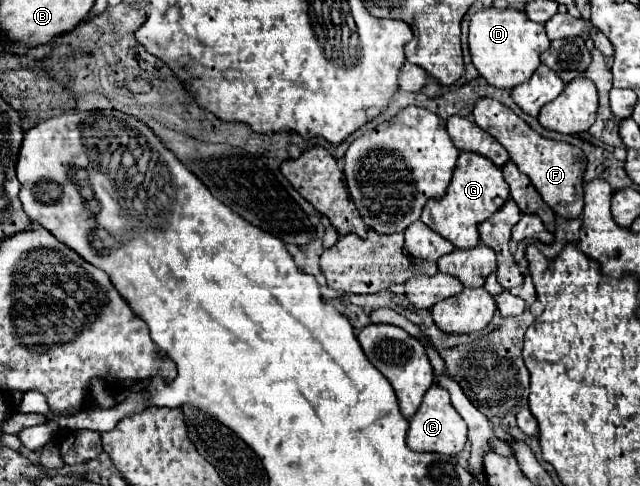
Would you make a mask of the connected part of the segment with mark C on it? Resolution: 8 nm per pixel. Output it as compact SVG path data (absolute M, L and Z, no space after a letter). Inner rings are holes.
M433 385L425 393L419 411L409 421L407 445L413 451L421 451L421 453L435 451L435 453L443 453L443 455L457 455L465 447L465 441L467 441L467 425L463 425L463 419L459 417L459 413L455 413L455 409L449 401L449 393L445 389L439 389L437 385Z

